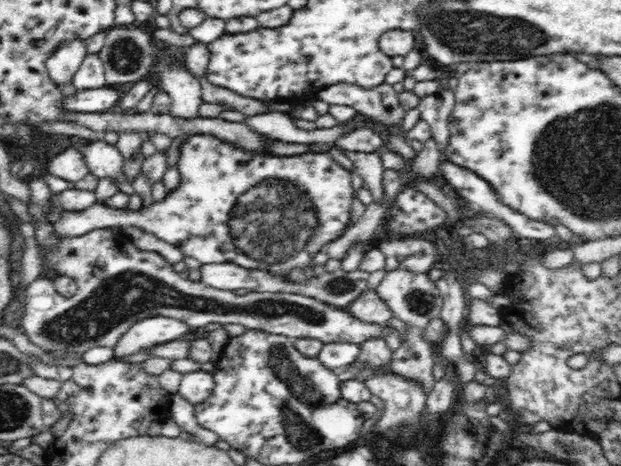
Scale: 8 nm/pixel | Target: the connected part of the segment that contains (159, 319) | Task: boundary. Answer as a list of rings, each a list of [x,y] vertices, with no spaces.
[[[161,315],[135,320],[115,342],[114,356],[130,356],[130,354],[136,354],[142,350],[147,351],[165,342],[185,338],[189,330],[190,328],[184,322]]]

